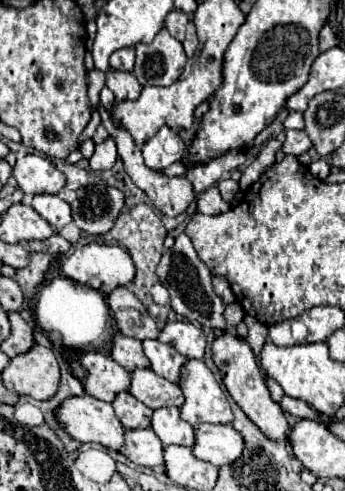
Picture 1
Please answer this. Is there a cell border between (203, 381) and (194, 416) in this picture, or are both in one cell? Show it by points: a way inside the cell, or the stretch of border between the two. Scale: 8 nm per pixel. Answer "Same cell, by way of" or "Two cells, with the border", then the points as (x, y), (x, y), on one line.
Same cell, by way of (194, 389)

